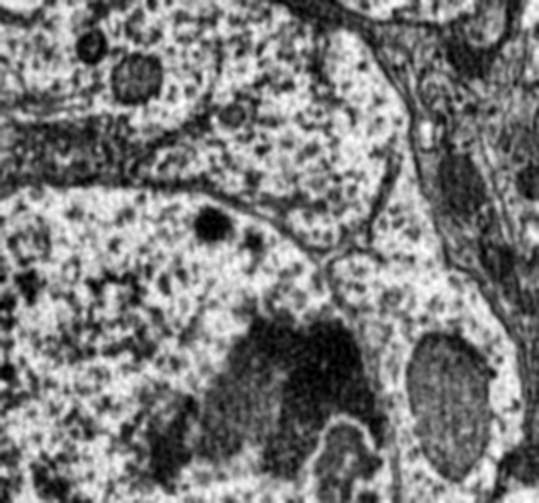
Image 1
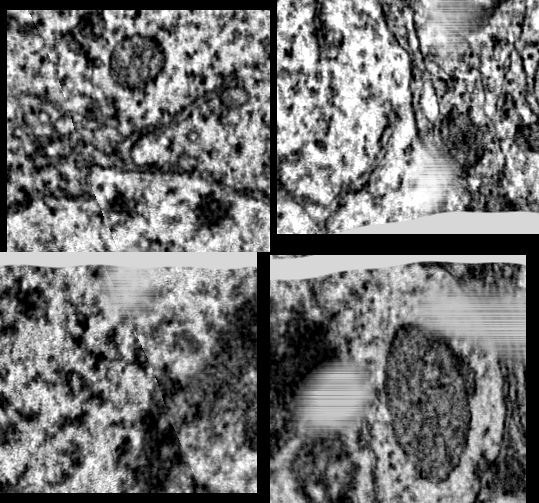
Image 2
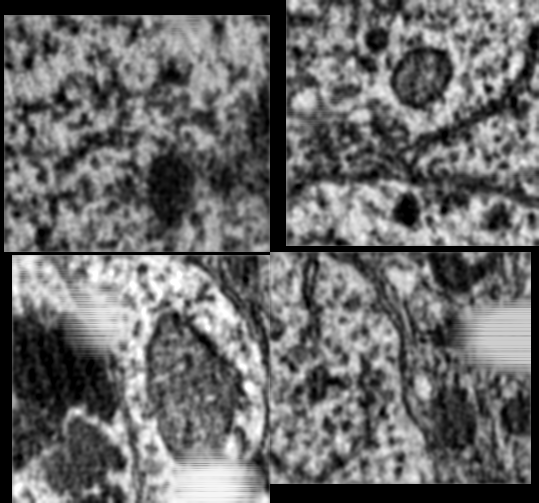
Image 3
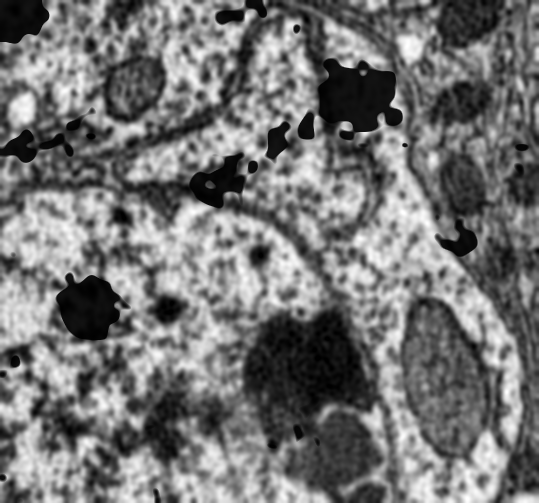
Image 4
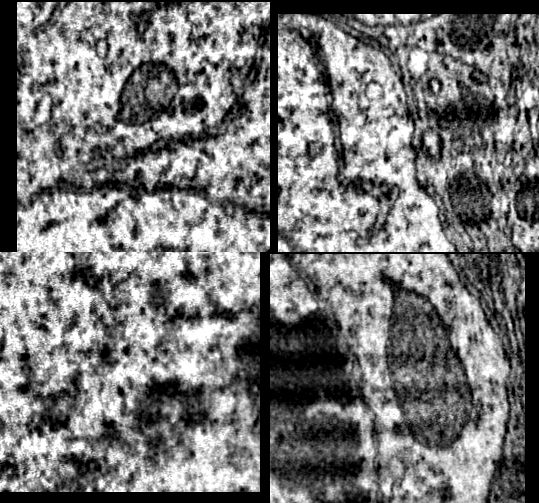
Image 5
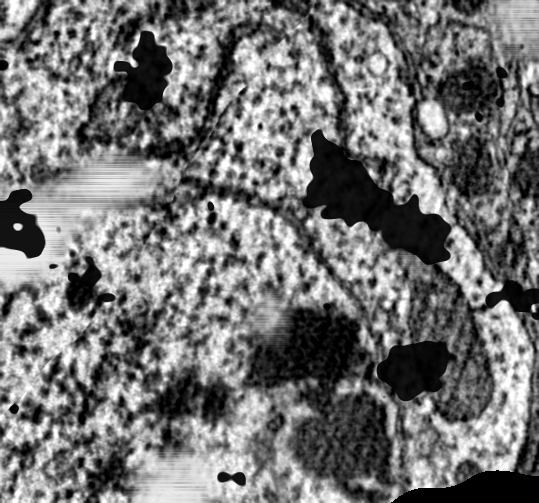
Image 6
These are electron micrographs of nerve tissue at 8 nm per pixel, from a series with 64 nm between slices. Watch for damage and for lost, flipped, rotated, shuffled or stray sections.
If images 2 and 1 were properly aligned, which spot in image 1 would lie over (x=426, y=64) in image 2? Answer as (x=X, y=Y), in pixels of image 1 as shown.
(x=426, y=106)

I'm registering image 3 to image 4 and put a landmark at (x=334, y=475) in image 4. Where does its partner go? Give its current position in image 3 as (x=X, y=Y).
(x=76, y=478)

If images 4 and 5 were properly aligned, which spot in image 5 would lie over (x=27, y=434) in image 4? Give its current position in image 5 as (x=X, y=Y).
(x=17, y=423)

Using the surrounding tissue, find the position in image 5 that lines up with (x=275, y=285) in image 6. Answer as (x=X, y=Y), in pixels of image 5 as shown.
(x=255, y=287)

